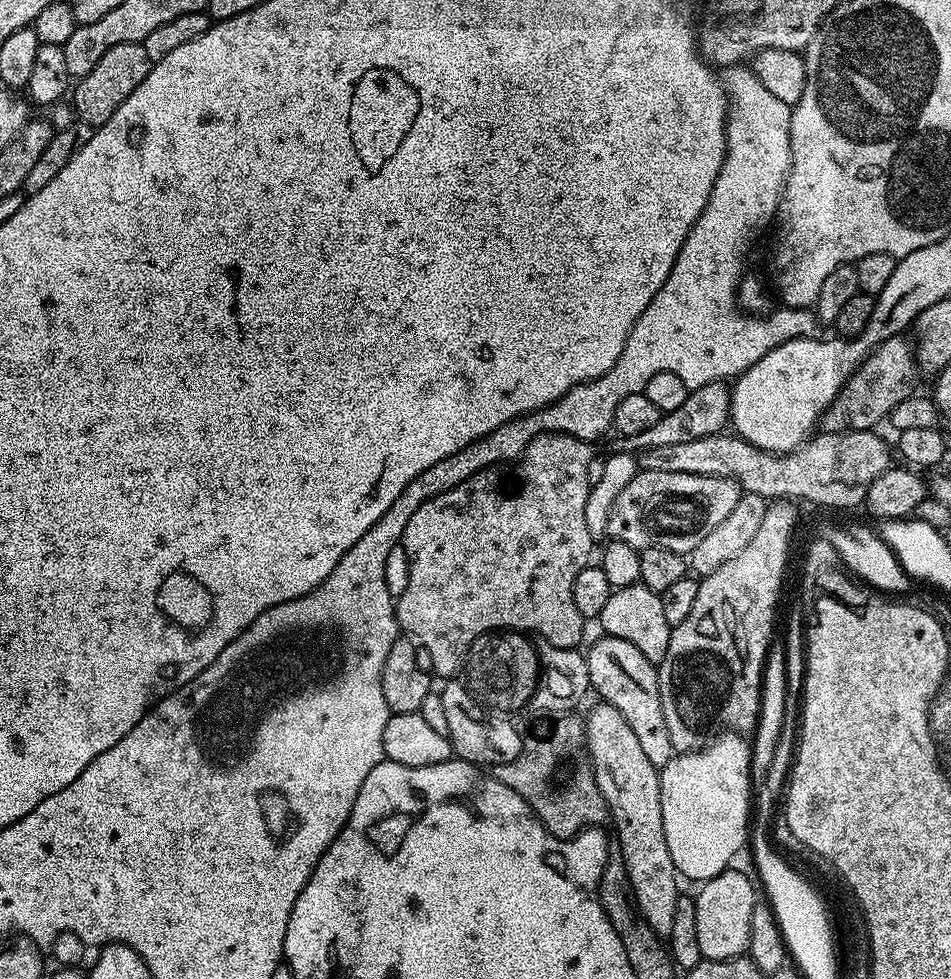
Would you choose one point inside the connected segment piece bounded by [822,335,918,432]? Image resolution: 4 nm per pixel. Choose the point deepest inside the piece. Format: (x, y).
(888, 374)

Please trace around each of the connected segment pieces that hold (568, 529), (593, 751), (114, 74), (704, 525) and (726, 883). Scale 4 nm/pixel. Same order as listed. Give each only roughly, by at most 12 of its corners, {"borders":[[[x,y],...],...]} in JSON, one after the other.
{"borders":[[[589,441],[418,506],[396,620],[437,677],[493,630],[575,648]],[[614,706],[584,734],[633,901],[674,926],[678,873],[659,771]],[[143,44],[102,54],[71,89],[75,119],[93,126],[142,86]],[[640,470],[607,535],[690,554],[734,506],[730,476]],[[727,870],[694,899],[701,957],[734,960],[750,946],[753,877]]]}

